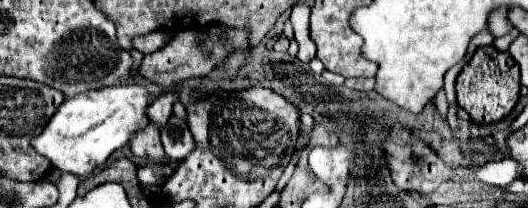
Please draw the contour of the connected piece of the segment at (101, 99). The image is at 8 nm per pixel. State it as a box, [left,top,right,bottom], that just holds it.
[32,84,148,178]

